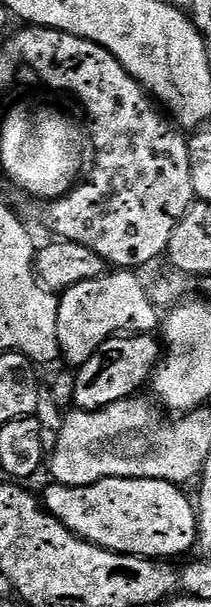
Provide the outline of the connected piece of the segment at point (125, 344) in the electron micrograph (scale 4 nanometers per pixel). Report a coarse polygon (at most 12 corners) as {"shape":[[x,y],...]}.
{"shape":[[151,333],[102,343],[75,371],[84,411],[129,398],[162,354]]}

